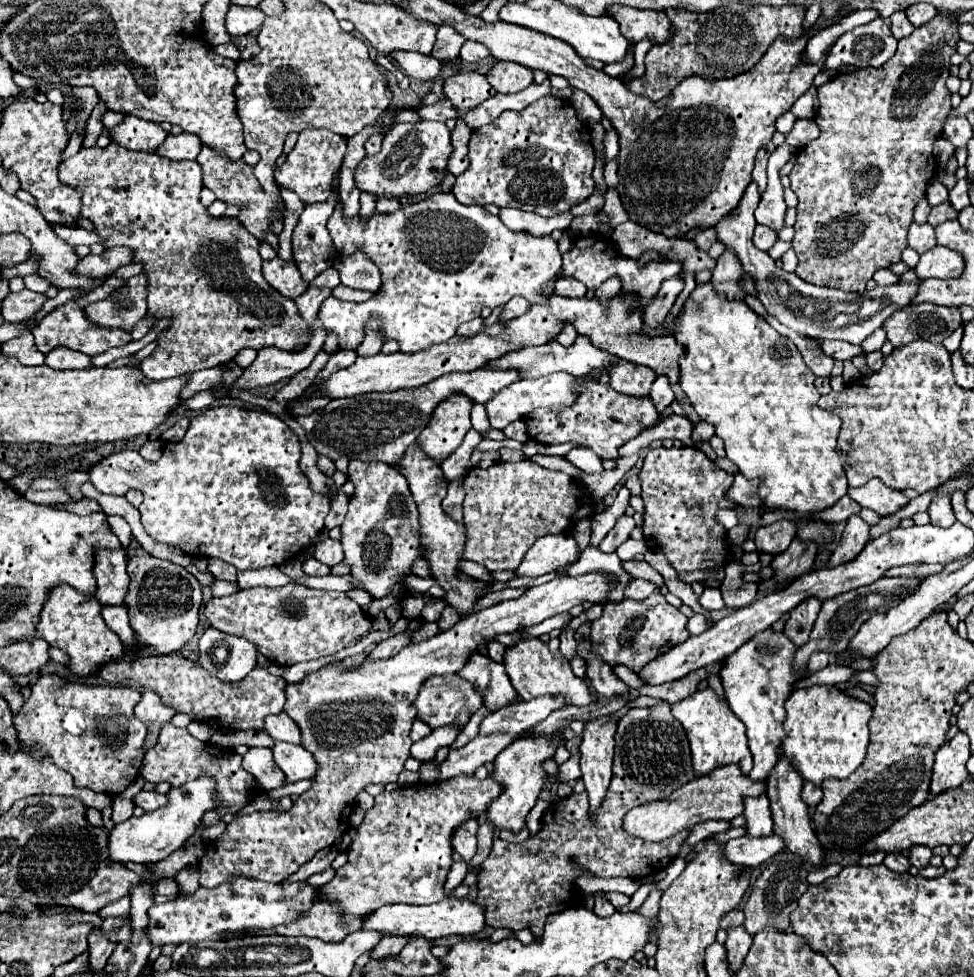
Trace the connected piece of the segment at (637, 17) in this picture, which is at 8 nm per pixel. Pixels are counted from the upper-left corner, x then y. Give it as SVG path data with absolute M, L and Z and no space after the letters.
M616 6L610 14L620 24L620 32L632 42L650 40L654 44L664 44L670 38L670 20L664 12Z

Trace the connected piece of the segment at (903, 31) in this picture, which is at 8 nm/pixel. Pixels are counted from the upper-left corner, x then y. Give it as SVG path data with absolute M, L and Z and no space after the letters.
M894 12L894 14L890 16L890 20L892 20L892 36L894 36L896 40L900 40L900 38L904 38L904 36L908 36L908 34L914 32L914 26L912 26L912 22L906 18L904 12Z

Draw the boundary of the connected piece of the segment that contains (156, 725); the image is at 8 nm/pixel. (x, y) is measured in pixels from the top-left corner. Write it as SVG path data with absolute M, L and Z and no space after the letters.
M148 690L142 694L142 700L140 700L140 704L136 706L134 712L136 712L136 718L140 722L144 722L146 728L148 728L148 736L146 736L146 742L144 742L144 750L156 746L162 726L166 722L170 722L172 716L176 714L176 712L172 712L172 708L160 704L160 698L154 692L148 692Z

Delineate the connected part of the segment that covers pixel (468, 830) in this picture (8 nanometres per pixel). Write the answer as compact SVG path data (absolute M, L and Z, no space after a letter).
M472 816L466 822L462 822L454 834L452 834L452 848L466 860L470 862L470 858L476 852L476 830L478 830L478 820Z

